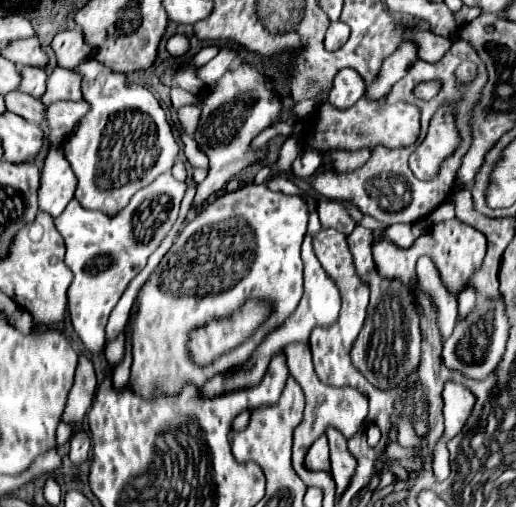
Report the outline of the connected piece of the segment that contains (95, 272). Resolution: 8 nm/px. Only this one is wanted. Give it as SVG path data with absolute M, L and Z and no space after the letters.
M166 172L150 186L138 190L130 204L114 218L98 210L84 210L76 200L72 200L66 210L54 218L54 226L66 242L66 264L74 272L74 280L68 290L70 320L74 332L92 354L100 354L104 350L104 328L110 312L132 278L146 266L148 256L160 246L174 226L184 192L186 184Z

